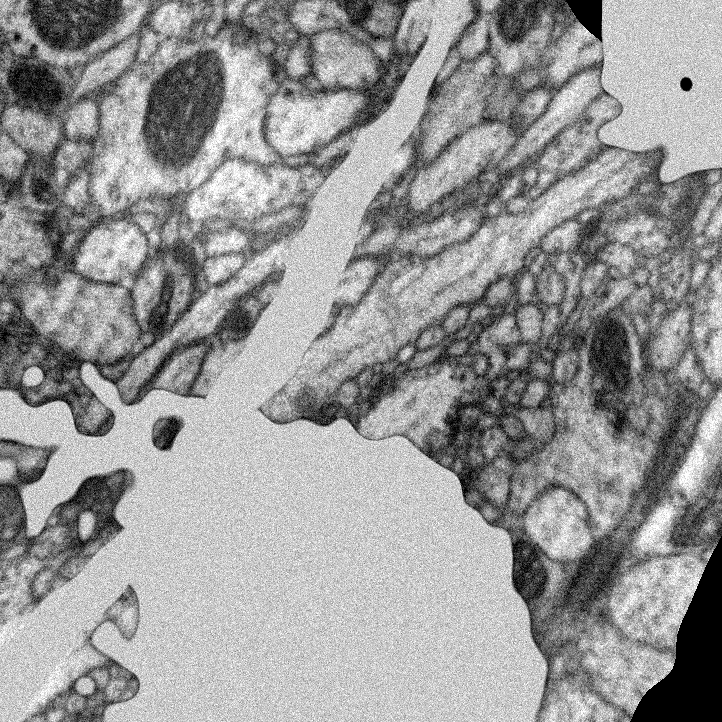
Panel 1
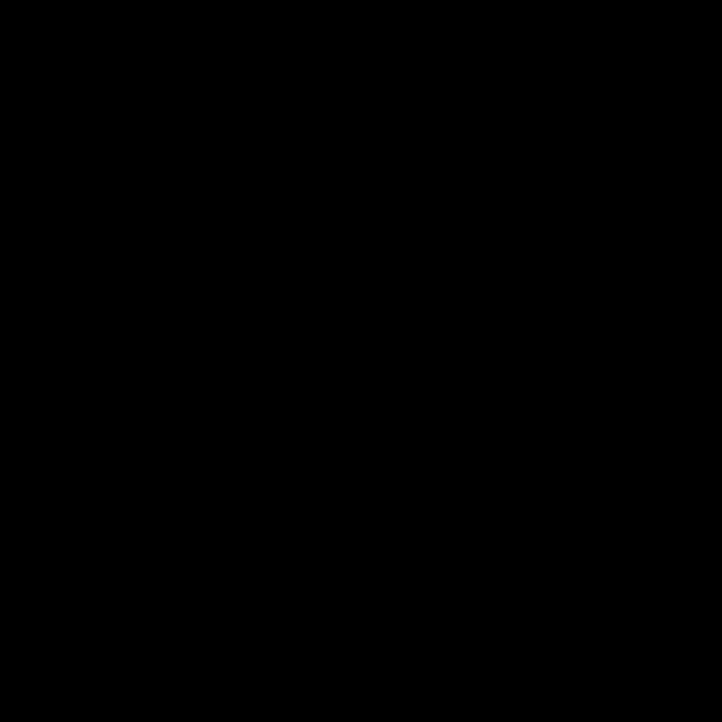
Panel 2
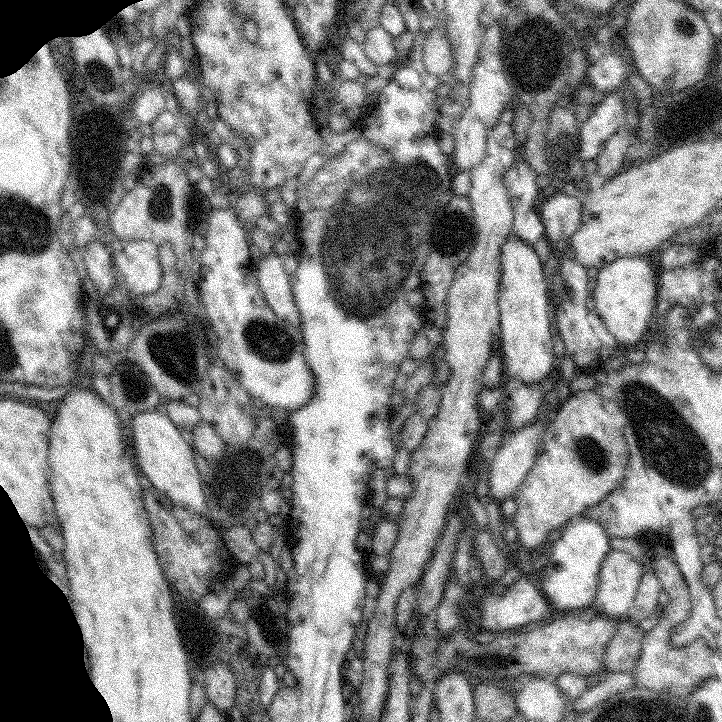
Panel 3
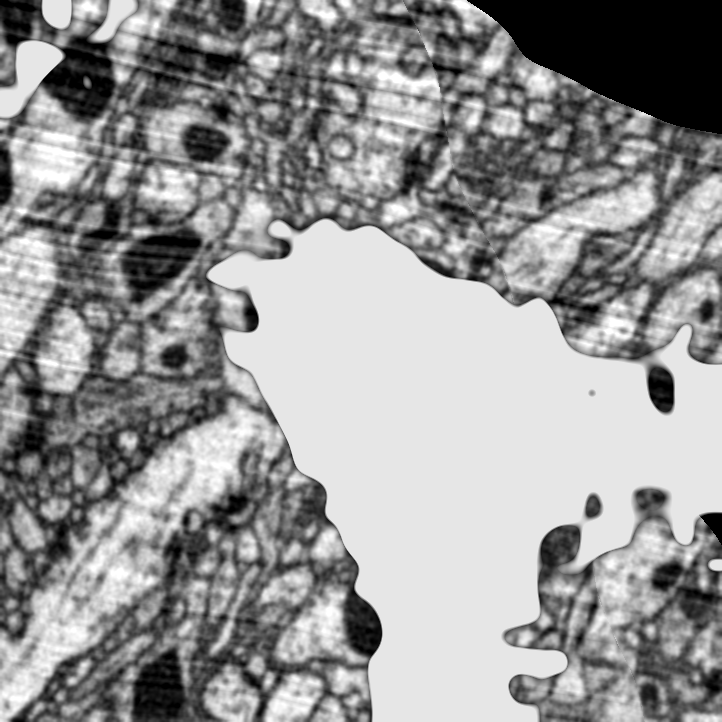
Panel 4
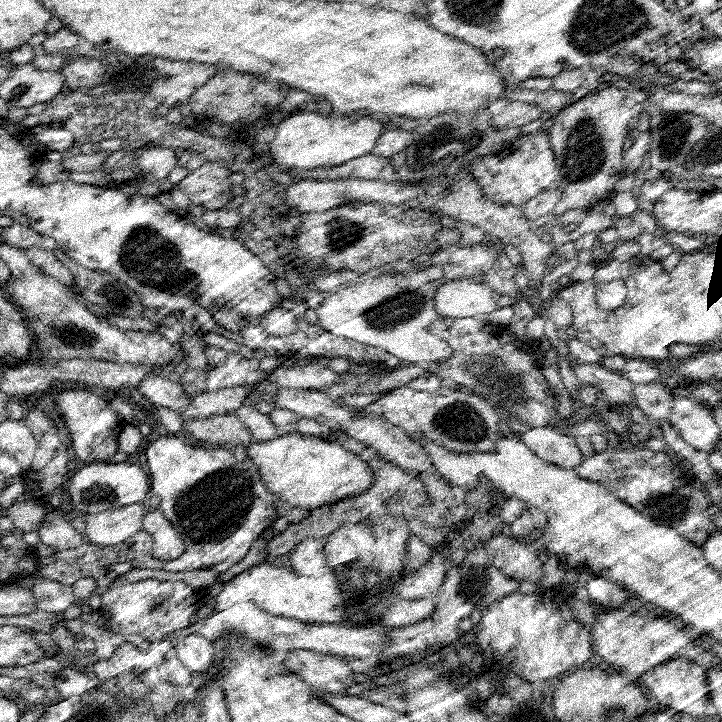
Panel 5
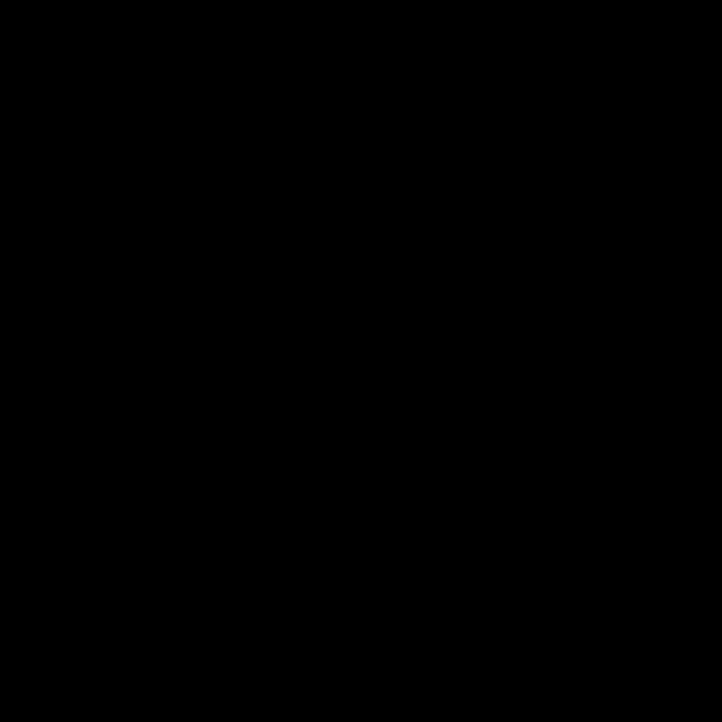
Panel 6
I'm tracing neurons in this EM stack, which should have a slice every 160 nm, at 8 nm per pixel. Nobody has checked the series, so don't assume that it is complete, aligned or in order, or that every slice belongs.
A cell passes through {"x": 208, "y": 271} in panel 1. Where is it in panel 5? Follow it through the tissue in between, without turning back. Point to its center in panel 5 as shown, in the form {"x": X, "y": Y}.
{"x": 261, "y": 427}

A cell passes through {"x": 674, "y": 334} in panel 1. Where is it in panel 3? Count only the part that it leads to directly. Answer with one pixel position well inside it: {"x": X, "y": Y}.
{"x": 219, "y": 685}

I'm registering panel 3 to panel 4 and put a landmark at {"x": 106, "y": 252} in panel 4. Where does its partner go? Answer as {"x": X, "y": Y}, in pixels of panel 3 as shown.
{"x": 138, "y": 349}

